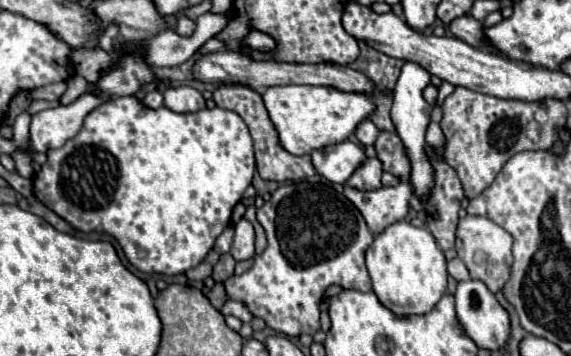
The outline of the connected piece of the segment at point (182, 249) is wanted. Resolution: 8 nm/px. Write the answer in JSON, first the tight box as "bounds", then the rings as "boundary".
{"bounds":[33,97,255,275],"boundary":[[[123,97],[123,99],[113,99],[111,103],[103,103],[103,107],[97,107],[95,111],[91,111],[91,115],[87,115],[81,131],[75,137],[71,137],[61,149],[47,153],[47,163],[41,167],[41,171],[37,173],[37,177],[33,181],[33,193],[43,205],[47,205],[51,211],[55,211],[73,229],[85,231],[85,233],[103,231],[103,233],[111,235],[121,245],[129,263],[135,269],[139,269],[141,273],[179,275],[179,273],[185,273],[185,271],[197,267],[205,259],[205,255],[211,251],[215,239],[229,225],[233,207],[243,199],[245,189],[251,185],[253,173],[255,173],[253,139],[249,135],[247,125],[243,123],[243,119],[235,111],[215,107],[215,109],[203,109],[197,113],[175,113],[167,107],[147,109],[147,107],[143,107],[143,103],[139,99]]]}

